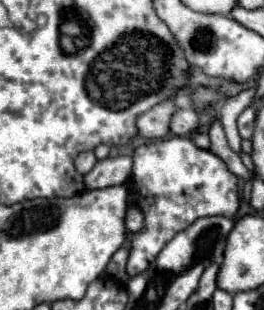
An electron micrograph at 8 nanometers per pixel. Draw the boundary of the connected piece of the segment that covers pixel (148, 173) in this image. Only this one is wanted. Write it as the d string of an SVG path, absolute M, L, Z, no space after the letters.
M168 137L164 141L156 143L146 143L140 145L134 153L134 167L132 167L132 177L130 177L130 191L134 193L134 203L136 207L144 213L144 229L132 235L132 247L130 247L130 257L126 263L126 271L130 277L136 277L138 273L146 271L150 263L158 257L162 247L180 231L184 231L188 225L192 225L200 217L210 217L210 215L224 215L224 217L234 217L240 207L240 197L238 194L238 178L232 174L226 163L214 155L212 151L196 147L190 137Z

